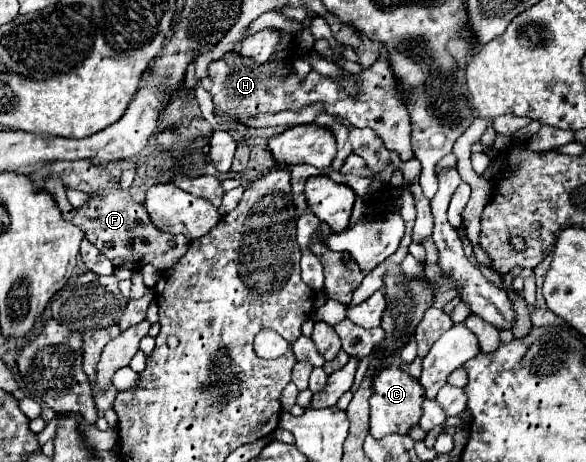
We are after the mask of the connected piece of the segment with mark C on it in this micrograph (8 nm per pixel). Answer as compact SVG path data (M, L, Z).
M387 366L377 372L373 378L373 392L375 396L371 398L371 436L373 438L383 438L389 434L409 434L413 426L419 424L419 418L423 414L421 404L425 400L425 390L407 372L399 370L397 366Z

